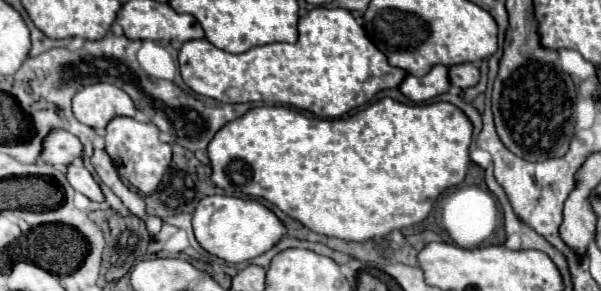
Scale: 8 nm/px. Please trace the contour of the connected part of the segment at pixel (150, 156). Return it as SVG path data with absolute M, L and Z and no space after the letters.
M116 116L106 126L106 152L112 158L118 174L122 180L126 180L130 186L134 186L142 196L152 194L166 174L172 158L170 144L160 140L160 130L152 122L138 122L134 118Z

